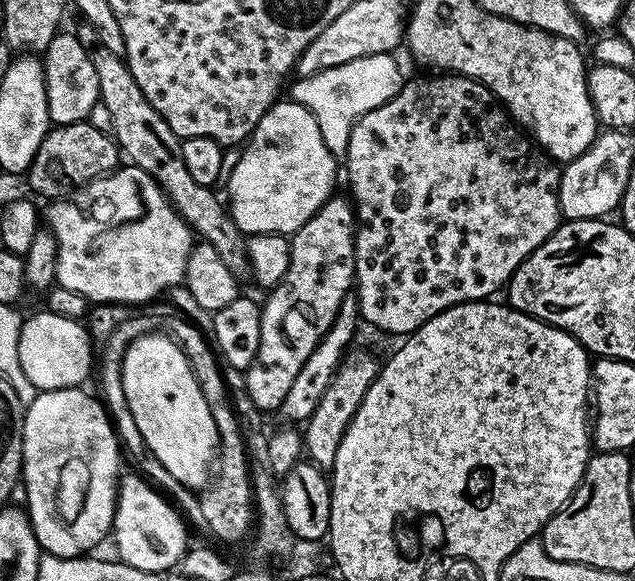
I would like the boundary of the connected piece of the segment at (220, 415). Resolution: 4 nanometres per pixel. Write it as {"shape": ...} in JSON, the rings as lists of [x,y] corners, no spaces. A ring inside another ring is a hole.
{"shape":[[[167,300],[149,301],[142,307],[141,312],[147,316],[163,316],[170,318],[170,333],[174,336],[192,367],[192,372],[199,382],[200,389],[207,401],[215,420],[218,436],[218,458],[215,475],[208,488],[200,491],[197,507],[200,510],[202,523],[208,527],[212,534],[221,540],[235,542],[250,533],[253,525],[252,515],[252,488],[249,485],[248,461],[242,433],[239,429],[238,417],[230,402],[226,385],[217,361],[216,353],[210,345],[203,342],[202,336],[189,321],[178,314],[178,310]],[[217,363],[217,364],[216,364]]]}

